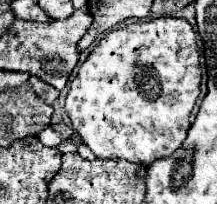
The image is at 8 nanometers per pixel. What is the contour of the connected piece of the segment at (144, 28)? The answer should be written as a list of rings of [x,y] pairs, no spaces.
[[[158,17],[158,19],[152,19],[152,21],[138,21],[138,23],[130,23],[124,29],[110,31],[92,49],[92,53],[88,55],[88,59],[82,63],[78,75],[70,83],[70,91],[66,95],[66,113],[72,119],[74,131],[82,137],[82,143],[88,145],[98,159],[126,159],[130,163],[140,163],[144,167],[150,167],[150,163],[154,163],[156,159],[170,157],[184,143],[184,139],[186,139],[186,131],[190,129],[190,111],[192,111],[192,107],[194,107],[194,103],[196,103],[196,99],[200,95],[200,61],[198,59],[200,59],[200,55],[198,55],[196,33],[194,33],[194,29],[190,27],[190,23],[186,19]]]

